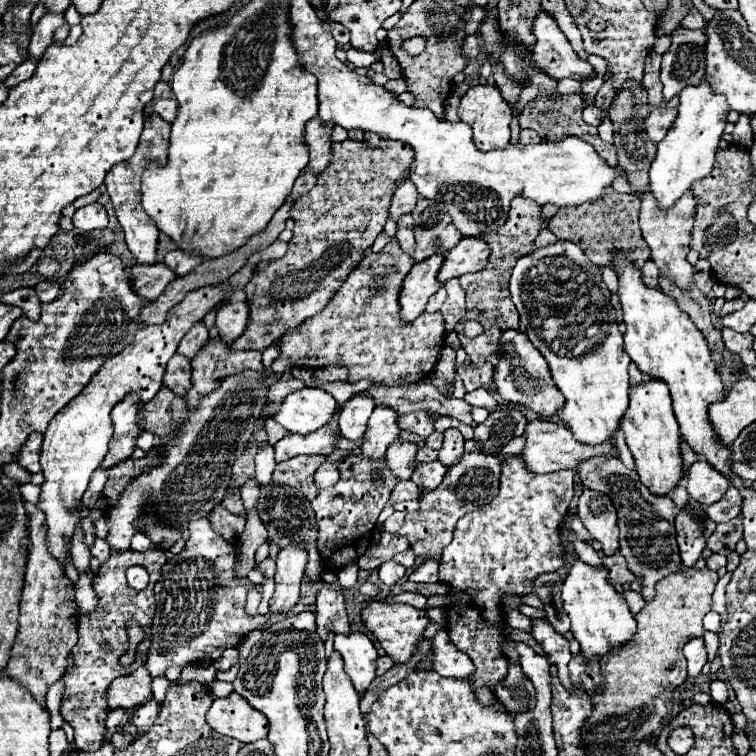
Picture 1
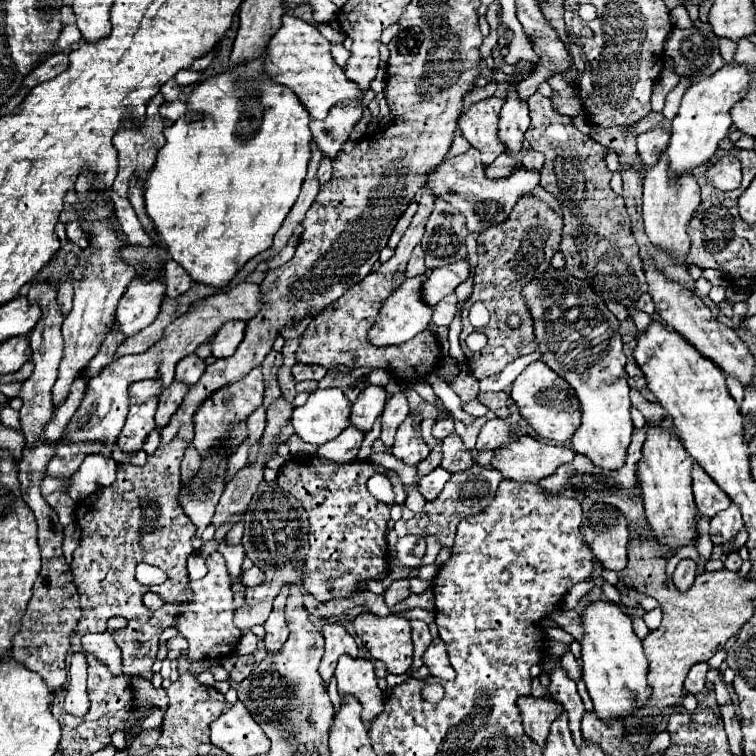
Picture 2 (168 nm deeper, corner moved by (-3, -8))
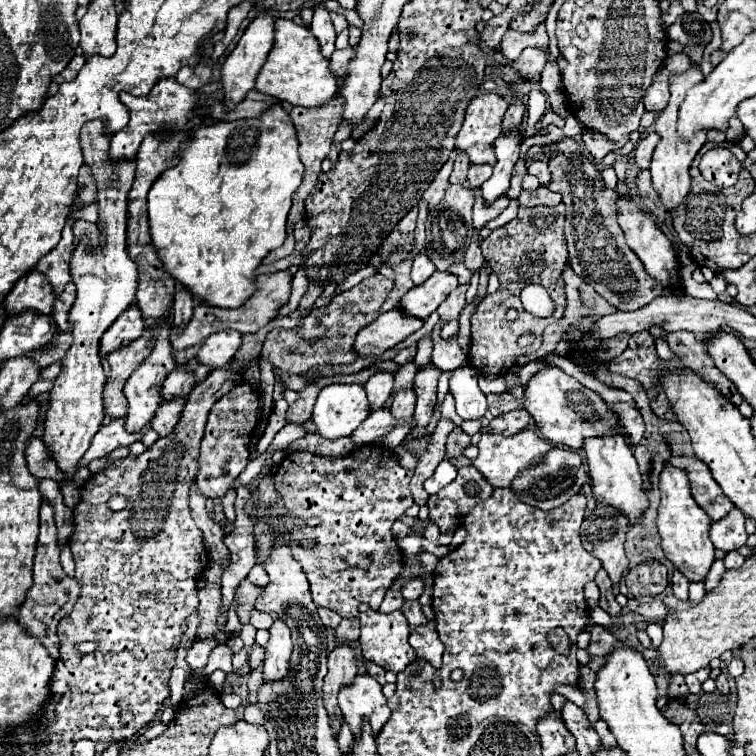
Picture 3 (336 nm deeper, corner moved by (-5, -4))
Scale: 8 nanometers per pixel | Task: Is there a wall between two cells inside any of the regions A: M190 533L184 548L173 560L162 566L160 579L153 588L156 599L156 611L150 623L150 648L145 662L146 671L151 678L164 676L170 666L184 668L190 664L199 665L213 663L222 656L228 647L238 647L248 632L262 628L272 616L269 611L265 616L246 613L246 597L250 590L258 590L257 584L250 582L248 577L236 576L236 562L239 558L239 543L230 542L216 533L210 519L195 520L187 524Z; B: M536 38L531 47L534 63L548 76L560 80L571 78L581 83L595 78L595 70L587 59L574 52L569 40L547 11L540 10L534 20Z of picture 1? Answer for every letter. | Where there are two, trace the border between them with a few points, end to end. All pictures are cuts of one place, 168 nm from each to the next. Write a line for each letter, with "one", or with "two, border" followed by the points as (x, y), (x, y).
A: one
B: one

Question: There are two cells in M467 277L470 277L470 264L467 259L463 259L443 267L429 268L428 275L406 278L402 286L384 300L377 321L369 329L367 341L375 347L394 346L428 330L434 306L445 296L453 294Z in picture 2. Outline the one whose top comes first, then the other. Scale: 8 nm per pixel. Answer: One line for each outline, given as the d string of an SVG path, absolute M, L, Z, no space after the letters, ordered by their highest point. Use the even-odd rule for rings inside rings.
M467 259L443 267L429 268L428 275L421 285L423 302L434 307L445 296L453 294L467 277L470 277L470 264Z
M426 275L406 278L402 286L393 291L387 300L381 305L381 311L377 315L377 321L369 329L367 341L375 347L387 347L402 344L411 340L416 334L428 330L432 321L434 307L423 302L421 298L421 285Z

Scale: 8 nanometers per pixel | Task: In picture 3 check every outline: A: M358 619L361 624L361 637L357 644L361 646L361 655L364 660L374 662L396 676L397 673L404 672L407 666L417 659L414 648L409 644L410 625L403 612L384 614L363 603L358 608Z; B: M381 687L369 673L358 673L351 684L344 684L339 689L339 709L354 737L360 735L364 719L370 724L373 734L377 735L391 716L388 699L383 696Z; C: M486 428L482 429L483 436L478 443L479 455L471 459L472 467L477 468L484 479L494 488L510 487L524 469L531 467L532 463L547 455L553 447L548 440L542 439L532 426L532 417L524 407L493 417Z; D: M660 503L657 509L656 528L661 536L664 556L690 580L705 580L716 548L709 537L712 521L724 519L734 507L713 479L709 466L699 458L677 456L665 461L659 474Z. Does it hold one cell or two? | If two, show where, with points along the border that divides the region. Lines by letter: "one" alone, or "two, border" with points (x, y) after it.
A: one
B: one
C: two, border (531, 427), (512, 435), (483, 433)
D: two, border (668, 460), (672, 465), (681, 467), (687, 473), (690, 494), (711, 521)

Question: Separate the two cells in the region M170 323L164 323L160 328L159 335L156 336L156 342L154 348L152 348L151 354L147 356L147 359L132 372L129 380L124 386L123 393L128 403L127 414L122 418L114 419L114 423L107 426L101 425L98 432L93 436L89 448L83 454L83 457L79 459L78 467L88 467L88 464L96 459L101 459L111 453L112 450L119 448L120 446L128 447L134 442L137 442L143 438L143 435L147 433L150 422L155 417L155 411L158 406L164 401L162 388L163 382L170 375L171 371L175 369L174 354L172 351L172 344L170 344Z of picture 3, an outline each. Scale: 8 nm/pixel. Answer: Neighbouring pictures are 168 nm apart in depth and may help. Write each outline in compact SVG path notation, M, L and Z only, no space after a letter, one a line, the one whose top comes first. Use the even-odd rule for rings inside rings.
M164 323L160 328L159 335L156 336L156 342L154 348L152 348L151 354L147 356L147 359L132 372L129 380L124 386L123 393L128 403L128 411L124 416L125 429L128 433L137 433L142 428L150 427L153 417L155 417L155 411L158 406L164 401L162 388L163 382L170 375L171 371L175 369L174 354L172 351L172 344L170 344L170 323Z
M124 417L114 419L114 423L107 426L101 425L98 432L93 436L89 448L85 451L83 457L79 459L78 467L88 467L90 462L104 458L112 450L120 446L128 447L132 445L134 442L141 440L148 429L146 427L137 433L128 433L124 426Z

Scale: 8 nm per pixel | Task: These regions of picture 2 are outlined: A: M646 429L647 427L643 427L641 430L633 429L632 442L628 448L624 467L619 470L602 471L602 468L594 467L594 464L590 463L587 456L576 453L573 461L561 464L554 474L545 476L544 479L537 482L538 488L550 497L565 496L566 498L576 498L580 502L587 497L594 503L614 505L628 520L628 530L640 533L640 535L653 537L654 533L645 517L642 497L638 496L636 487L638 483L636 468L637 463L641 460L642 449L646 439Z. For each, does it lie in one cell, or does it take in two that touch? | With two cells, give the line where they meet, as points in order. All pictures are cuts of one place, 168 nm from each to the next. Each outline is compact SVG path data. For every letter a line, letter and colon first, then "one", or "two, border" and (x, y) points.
A: one

